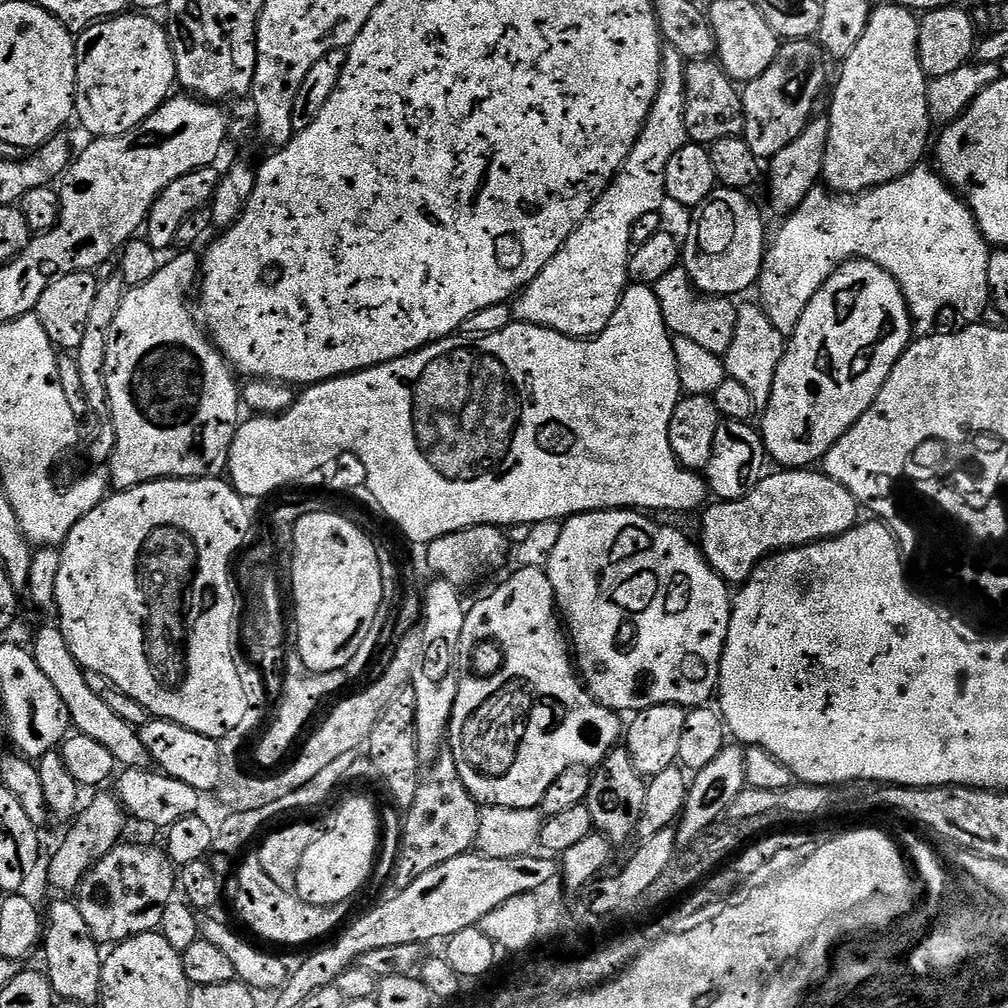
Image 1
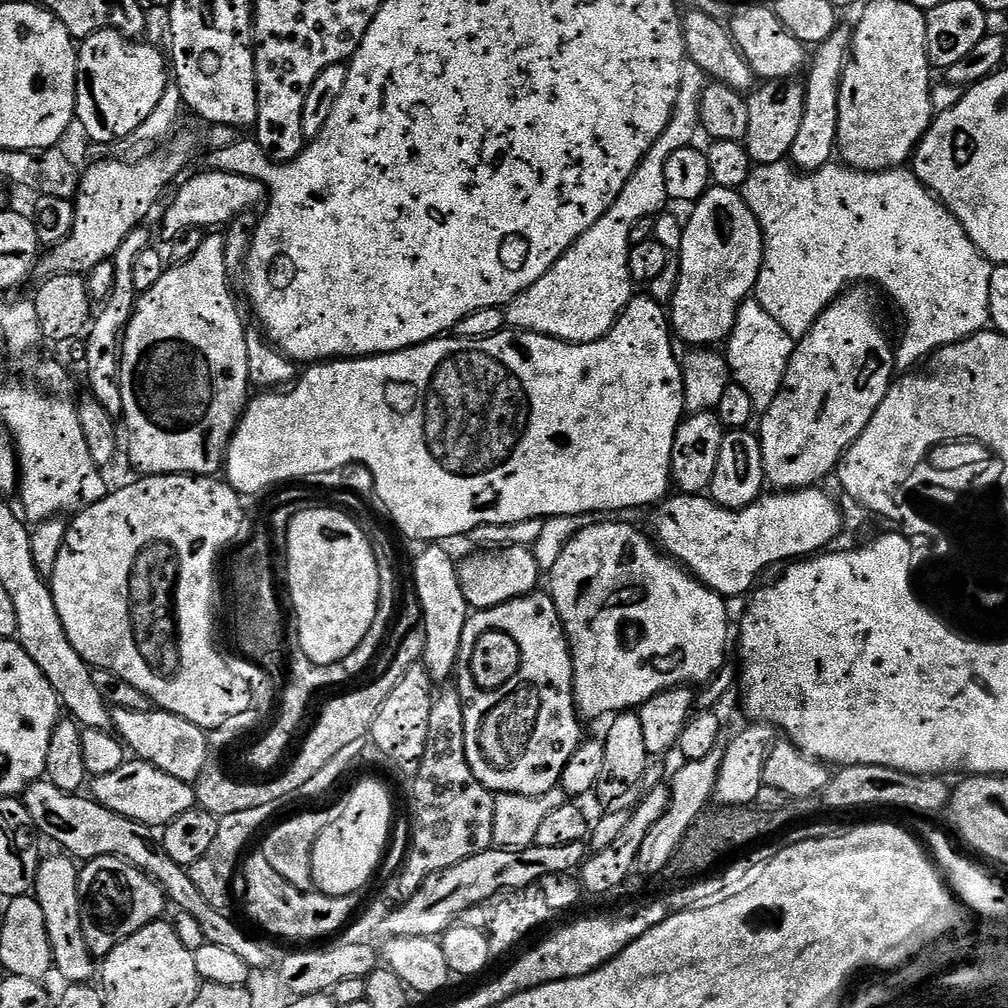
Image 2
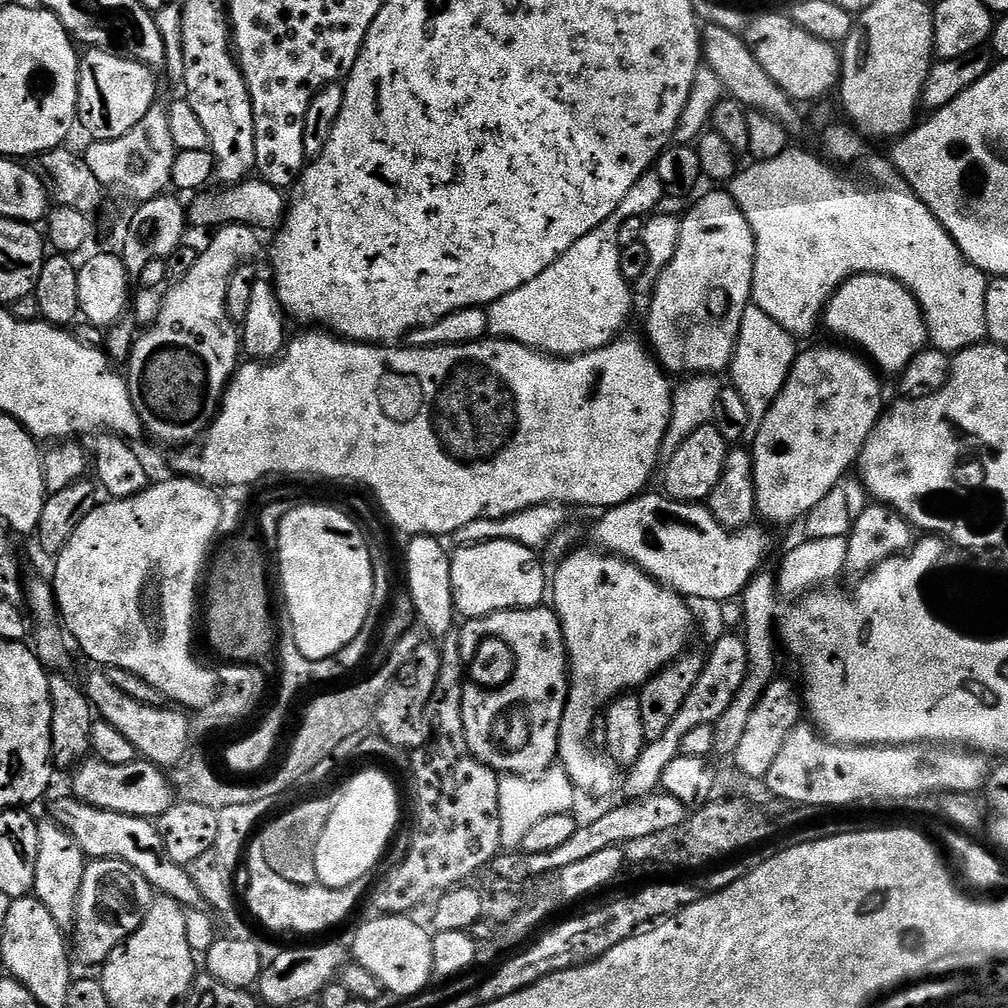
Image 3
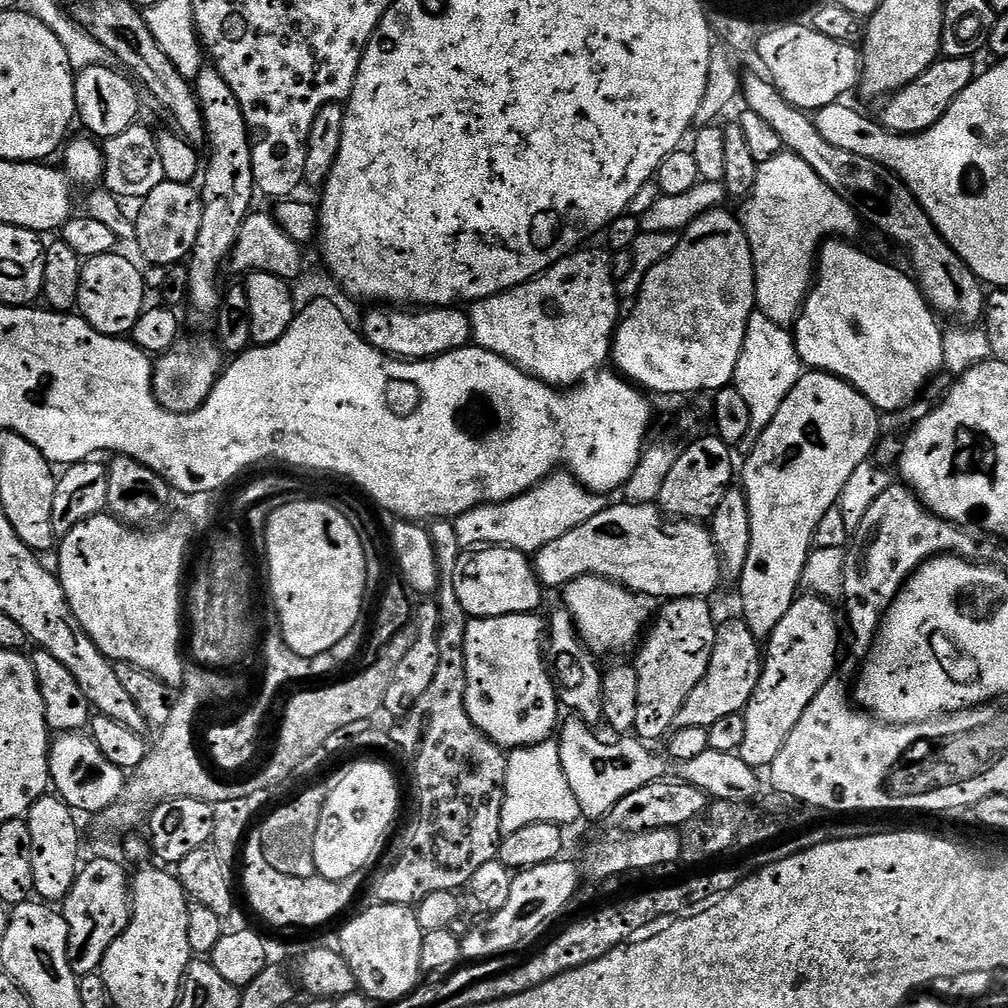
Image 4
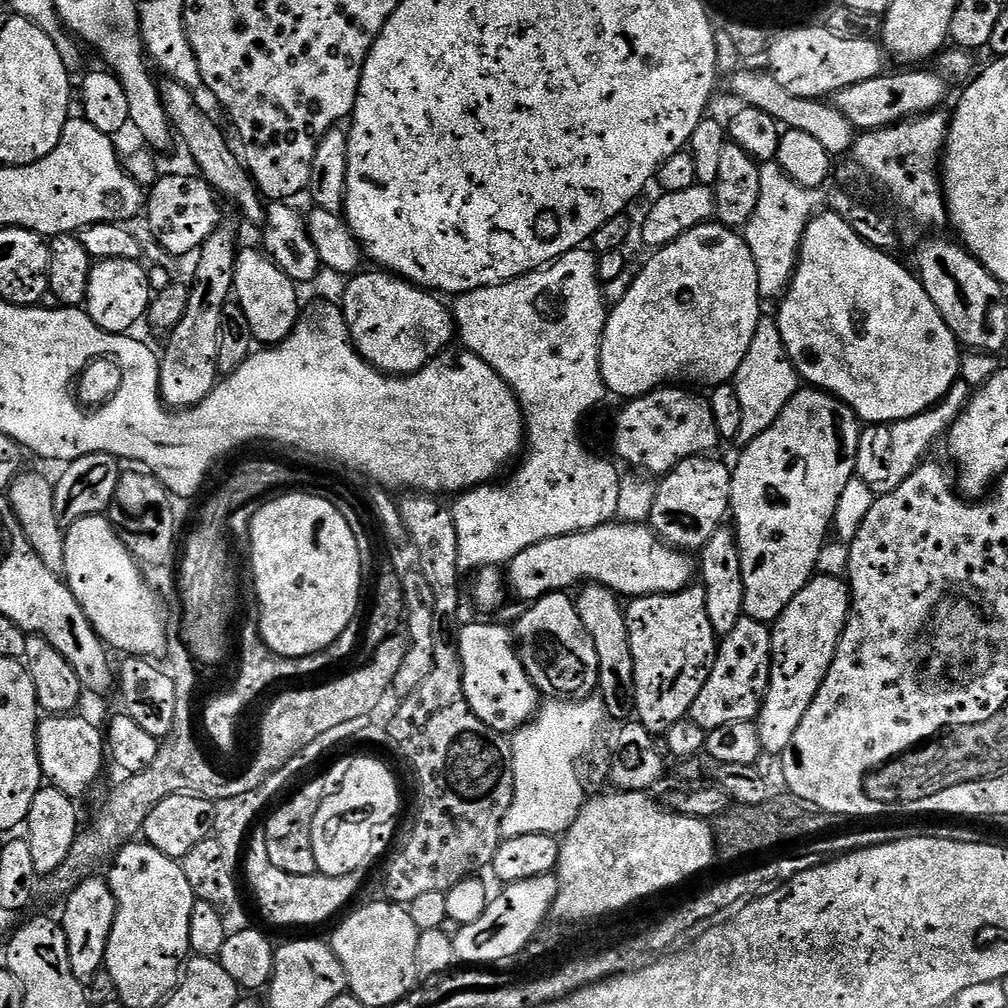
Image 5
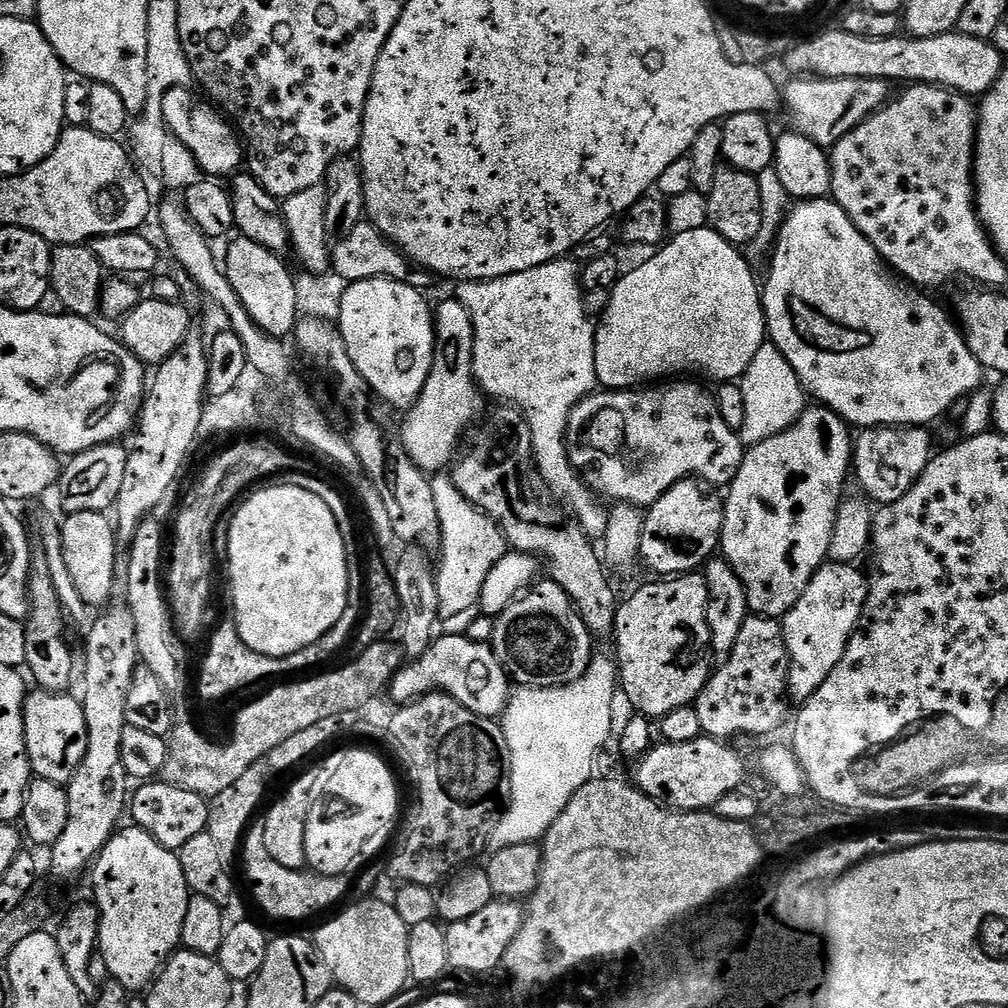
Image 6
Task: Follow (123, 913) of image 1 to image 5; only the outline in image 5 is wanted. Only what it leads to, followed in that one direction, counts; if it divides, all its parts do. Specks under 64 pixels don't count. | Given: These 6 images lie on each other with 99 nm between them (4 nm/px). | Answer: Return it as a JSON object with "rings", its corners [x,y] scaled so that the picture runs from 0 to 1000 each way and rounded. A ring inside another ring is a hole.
{"rings":[[[92,871],[75,880],[63,894],[62,900],[63,900],[62,920],[65,927],[69,962],[73,970],[87,974],[103,959],[105,938],[111,915],[115,910],[115,892],[112,891],[106,872]]]}

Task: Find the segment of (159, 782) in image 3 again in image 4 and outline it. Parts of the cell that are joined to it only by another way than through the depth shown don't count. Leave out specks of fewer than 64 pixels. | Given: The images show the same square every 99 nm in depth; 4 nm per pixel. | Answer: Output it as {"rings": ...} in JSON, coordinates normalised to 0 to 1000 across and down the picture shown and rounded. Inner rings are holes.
{"rings":[[[82,725],[65,726],[51,735],[48,768],[55,789],[64,794],[68,802],[76,808],[94,808],[105,804],[105,800],[118,794],[125,777],[124,763],[113,760],[113,756],[109,756],[109,752],[105,752],[105,748],[97,744],[90,729]]]}

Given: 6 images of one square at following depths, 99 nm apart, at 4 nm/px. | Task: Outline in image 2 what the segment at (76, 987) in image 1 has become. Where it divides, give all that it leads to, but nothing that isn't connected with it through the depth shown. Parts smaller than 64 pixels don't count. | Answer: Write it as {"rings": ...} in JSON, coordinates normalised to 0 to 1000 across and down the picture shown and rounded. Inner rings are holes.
{"rings":[[[66,847],[45,848],[36,865],[34,888],[42,899],[42,911],[46,911],[46,927],[52,939],[52,955],[60,963],[63,974],[86,976],[96,967],[97,956],[83,930],[83,908],[79,905],[79,861],[76,854]]]}

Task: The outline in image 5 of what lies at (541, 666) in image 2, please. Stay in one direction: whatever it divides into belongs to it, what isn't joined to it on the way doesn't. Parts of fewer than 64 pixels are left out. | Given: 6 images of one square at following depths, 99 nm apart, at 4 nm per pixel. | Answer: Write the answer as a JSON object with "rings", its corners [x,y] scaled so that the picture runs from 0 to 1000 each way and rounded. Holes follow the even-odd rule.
{"rings":[[[464,619],[454,634],[456,659],[460,663],[460,688],[466,696],[466,704],[482,716],[491,726],[507,728],[523,718],[538,702],[538,688],[528,680],[516,656],[516,648],[510,638],[510,631],[496,619]]]}

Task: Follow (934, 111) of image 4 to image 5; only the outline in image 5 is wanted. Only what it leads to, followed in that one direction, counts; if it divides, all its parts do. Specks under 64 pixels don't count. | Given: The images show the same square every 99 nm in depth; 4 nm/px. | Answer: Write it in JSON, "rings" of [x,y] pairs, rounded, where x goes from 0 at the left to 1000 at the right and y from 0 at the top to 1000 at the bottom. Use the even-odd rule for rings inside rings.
{"rings":[[[889,71],[886,75],[881,74],[874,73],[847,85],[839,85],[827,96],[827,106],[854,132],[881,127],[884,123],[904,119],[906,115],[918,115],[920,111],[930,110],[940,95],[941,80],[932,73]]]}

